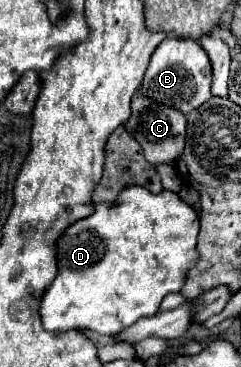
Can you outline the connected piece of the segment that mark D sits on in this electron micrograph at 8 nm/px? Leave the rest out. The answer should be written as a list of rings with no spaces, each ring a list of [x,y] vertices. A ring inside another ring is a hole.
[[[125,187],[113,203],[95,203],[95,213],[73,223],[57,243],[59,273],[41,299],[41,319],[47,331],[91,329],[101,335],[115,335],[131,323],[159,311],[165,295],[181,291],[185,275],[197,263],[199,217],[173,191],[151,193],[143,187]]]

